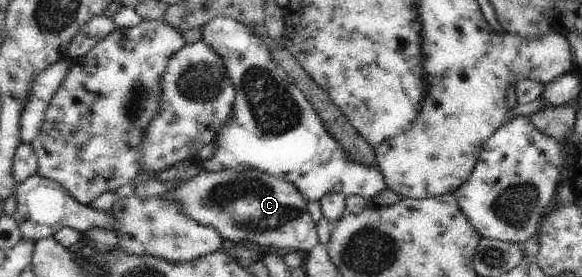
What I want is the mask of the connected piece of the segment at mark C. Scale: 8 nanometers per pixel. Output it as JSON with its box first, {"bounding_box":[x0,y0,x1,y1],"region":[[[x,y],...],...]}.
{"bounding_box":[162,169,318,254],"region":[[[260,169],[202,171],[190,181],[162,195],[180,203],[180,211],[200,225],[214,227],[222,239],[232,243],[257,243],[278,251],[308,254],[318,246],[317,224],[308,211],[308,201],[294,183],[268,175]]]}

